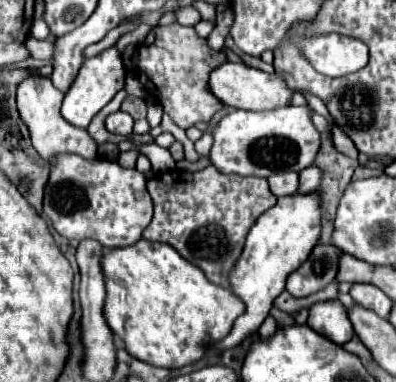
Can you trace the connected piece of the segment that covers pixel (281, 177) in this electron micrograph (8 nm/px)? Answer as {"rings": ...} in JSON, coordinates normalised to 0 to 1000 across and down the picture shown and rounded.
{"rings":[[[720,448],[720,453],[694,453],[679,463],[679,495],[694,516],[710,510],[745,510],[755,490],[755,458],[745,448]]]}

